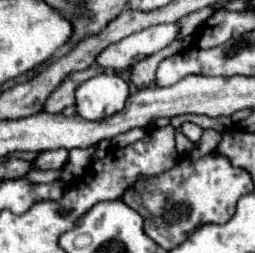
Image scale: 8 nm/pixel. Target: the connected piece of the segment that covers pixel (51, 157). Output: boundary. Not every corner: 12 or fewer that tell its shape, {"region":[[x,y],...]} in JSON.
{"region":[[67,149],[43,151],[33,165],[37,169],[63,169]]}

